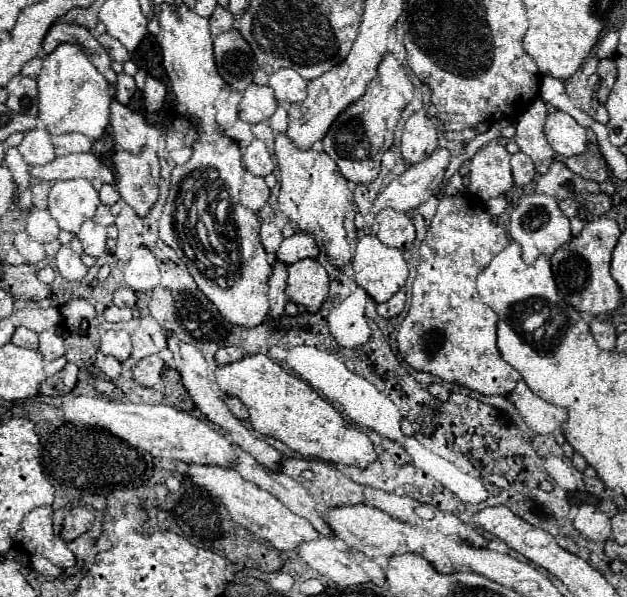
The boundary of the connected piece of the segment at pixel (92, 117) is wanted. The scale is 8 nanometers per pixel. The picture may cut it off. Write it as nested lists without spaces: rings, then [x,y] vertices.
[[[69,43],[59,45],[51,55],[43,59],[43,69],[39,73],[39,121],[51,135],[63,135],[63,133],[83,133],[89,139],[97,139],[103,135],[105,127],[109,125],[111,117],[111,103],[113,103],[113,87],[107,83],[107,79],[91,65],[91,61],[85,57],[85,53]]]

